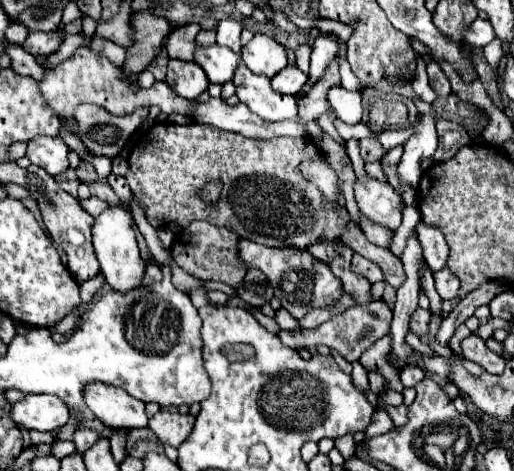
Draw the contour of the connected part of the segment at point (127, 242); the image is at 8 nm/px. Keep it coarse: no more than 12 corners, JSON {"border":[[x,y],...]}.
{"border":[[110,206],[92,228],[94,250],[116,292],[142,286],[132,214]]}

